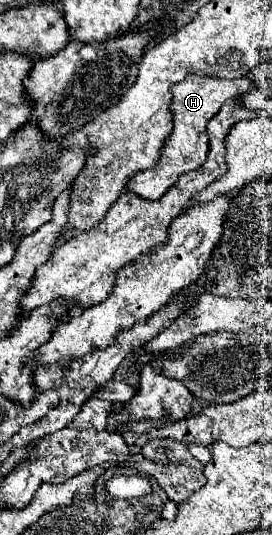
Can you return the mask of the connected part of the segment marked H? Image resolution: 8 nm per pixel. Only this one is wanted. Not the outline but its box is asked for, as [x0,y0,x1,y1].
[125,75,245,201]

